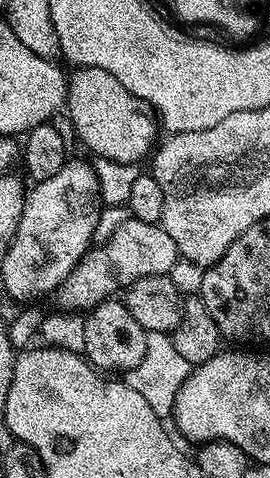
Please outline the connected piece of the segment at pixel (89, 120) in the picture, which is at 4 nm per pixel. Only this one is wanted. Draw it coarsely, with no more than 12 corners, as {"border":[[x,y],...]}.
{"border":[[102,68],[69,76],[66,111],[97,158],[130,165],[160,132]]}

